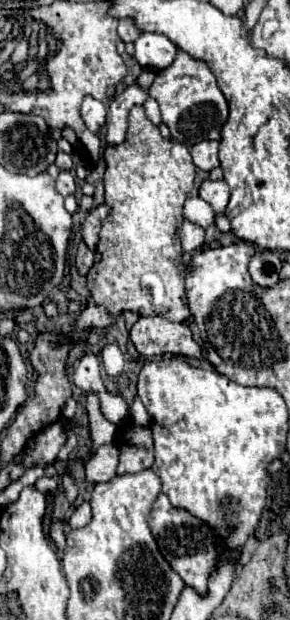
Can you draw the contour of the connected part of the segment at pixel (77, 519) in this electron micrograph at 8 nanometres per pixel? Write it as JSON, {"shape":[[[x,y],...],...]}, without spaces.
{"shape":[[[84,501],[82,505],[78,505],[78,507],[76,507],[74,515],[70,517],[70,527],[72,527],[72,529],[84,527],[84,525],[88,525],[88,521],[90,521],[90,519],[92,519],[92,507],[90,507],[90,503],[88,503],[88,501]]]}

